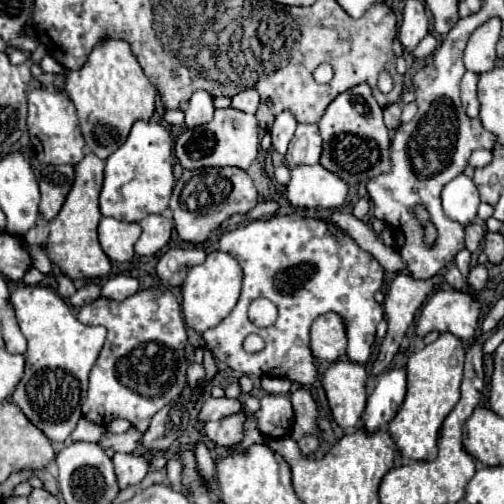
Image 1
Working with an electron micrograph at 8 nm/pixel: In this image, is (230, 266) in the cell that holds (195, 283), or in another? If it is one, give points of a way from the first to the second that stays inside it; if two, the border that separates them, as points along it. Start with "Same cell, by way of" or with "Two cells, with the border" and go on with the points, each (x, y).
Same cell, by way of (216, 287)

